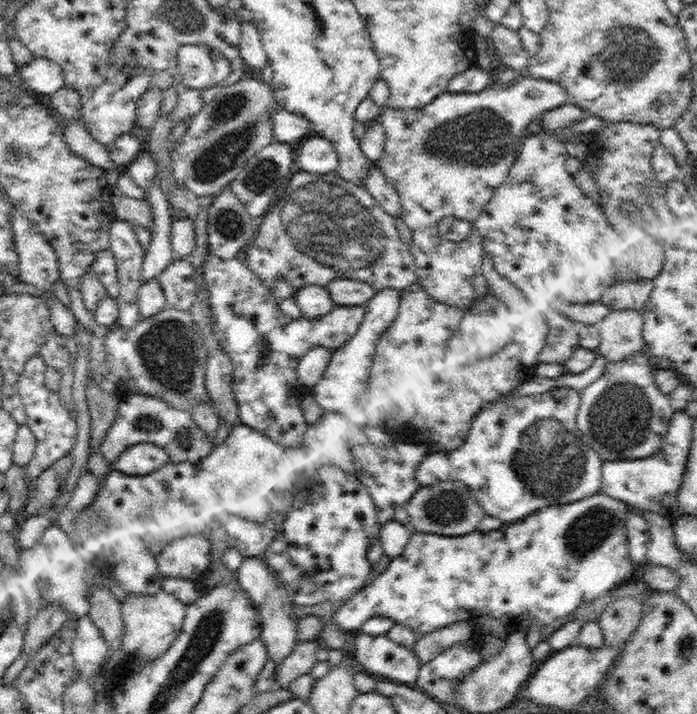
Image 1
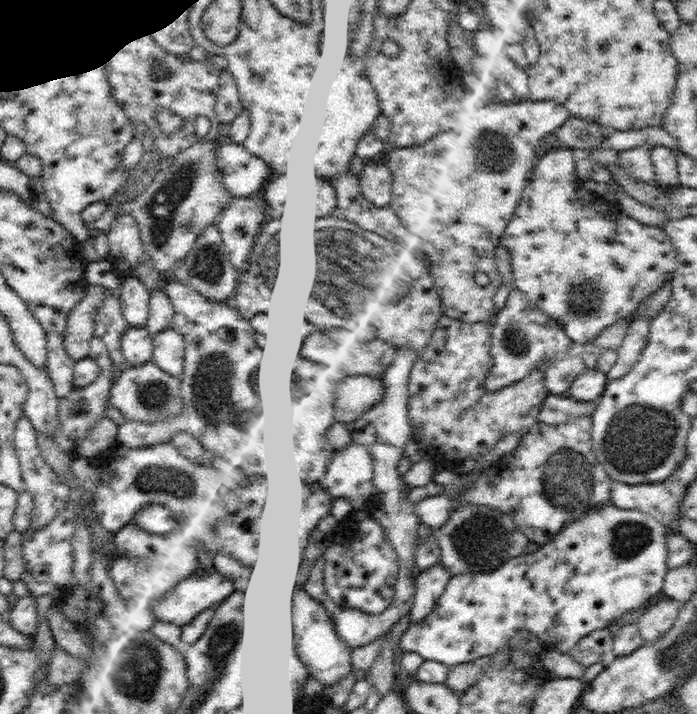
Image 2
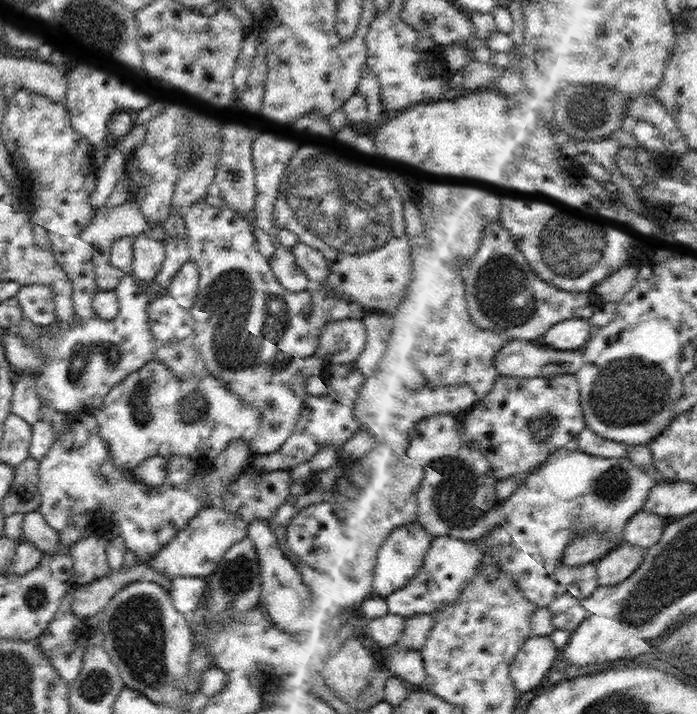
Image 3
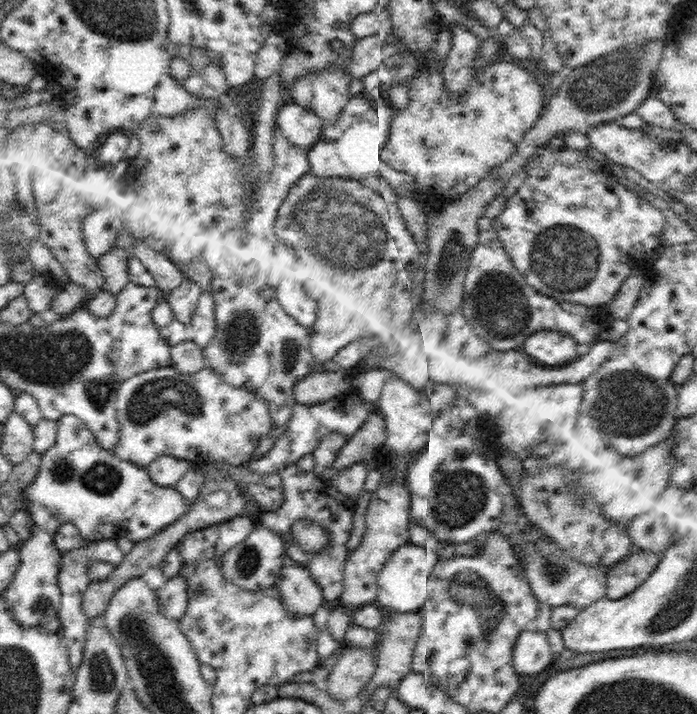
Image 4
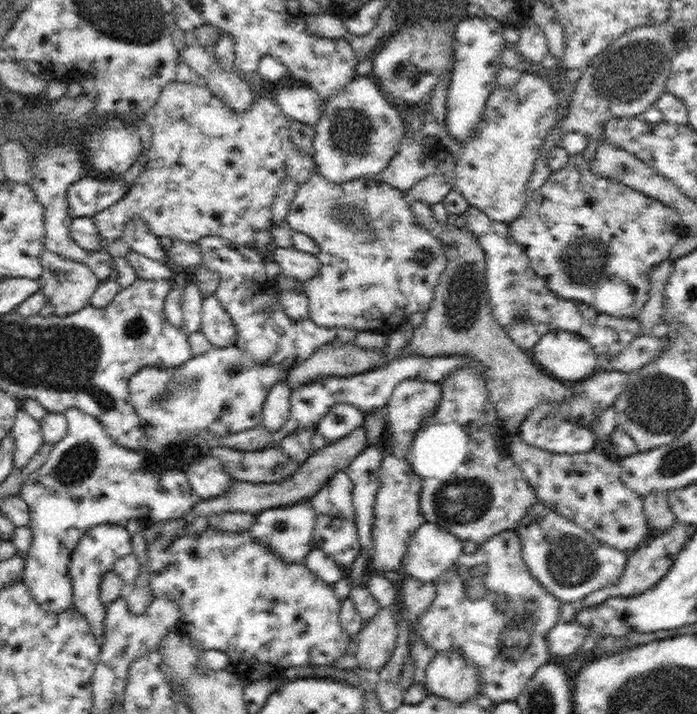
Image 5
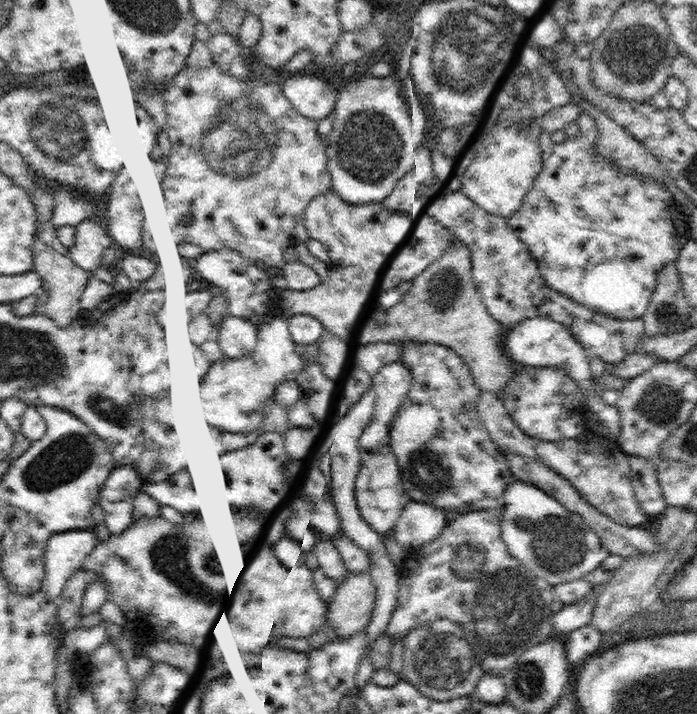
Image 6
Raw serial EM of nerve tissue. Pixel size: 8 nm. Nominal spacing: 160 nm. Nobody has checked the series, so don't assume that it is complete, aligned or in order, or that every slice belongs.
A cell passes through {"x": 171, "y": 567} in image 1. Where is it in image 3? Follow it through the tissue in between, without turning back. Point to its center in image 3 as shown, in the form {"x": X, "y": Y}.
{"x": 197, "y": 552}

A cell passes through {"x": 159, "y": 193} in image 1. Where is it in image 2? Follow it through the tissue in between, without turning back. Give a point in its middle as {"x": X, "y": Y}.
{"x": 135, "y": 297}

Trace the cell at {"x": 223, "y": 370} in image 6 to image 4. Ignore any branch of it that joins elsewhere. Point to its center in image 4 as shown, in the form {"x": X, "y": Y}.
{"x": 188, "y": 416}

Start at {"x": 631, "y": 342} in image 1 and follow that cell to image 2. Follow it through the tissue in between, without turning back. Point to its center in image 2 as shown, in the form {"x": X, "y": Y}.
{"x": 636, "y": 339}

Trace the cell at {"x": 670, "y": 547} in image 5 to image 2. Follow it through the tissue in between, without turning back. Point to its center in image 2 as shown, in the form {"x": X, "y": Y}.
{"x": 656, "y": 620}

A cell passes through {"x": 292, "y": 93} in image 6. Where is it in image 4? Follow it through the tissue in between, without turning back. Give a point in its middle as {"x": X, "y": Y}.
{"x": 303, "y": 128}

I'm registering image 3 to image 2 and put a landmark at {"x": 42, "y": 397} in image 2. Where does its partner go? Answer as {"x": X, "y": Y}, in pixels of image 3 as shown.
{"x": 63, "y": 334}

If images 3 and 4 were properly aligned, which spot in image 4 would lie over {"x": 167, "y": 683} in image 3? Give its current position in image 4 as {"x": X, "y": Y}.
{"x": 169, "y": 686}

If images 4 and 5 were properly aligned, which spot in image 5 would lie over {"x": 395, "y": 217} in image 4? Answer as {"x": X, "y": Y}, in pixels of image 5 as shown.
{"x": 410, "y": 228}

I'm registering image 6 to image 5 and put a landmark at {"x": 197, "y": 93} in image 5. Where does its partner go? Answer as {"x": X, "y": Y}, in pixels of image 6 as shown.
{"x": 214, "y": 96}

